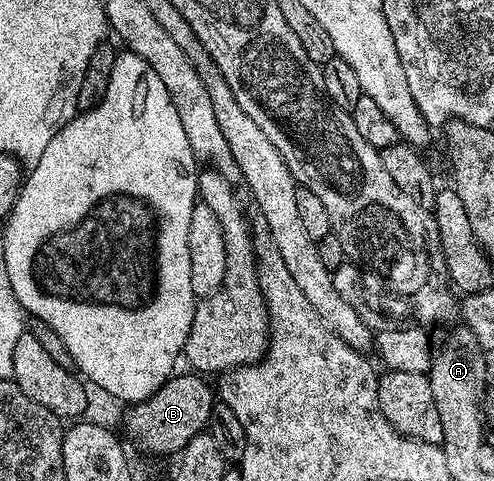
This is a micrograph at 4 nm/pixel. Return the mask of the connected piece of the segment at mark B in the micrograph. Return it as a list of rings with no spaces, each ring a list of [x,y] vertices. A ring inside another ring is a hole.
[[[188,373],[175,374],[151,397],[145,398],[143,402],[132,403],[124,409],[124,437],[133,440],[145,453],[157,456],[178,455],[191,439],[208,427],[217,403],[214,389],[212,392],[202,375]]]

